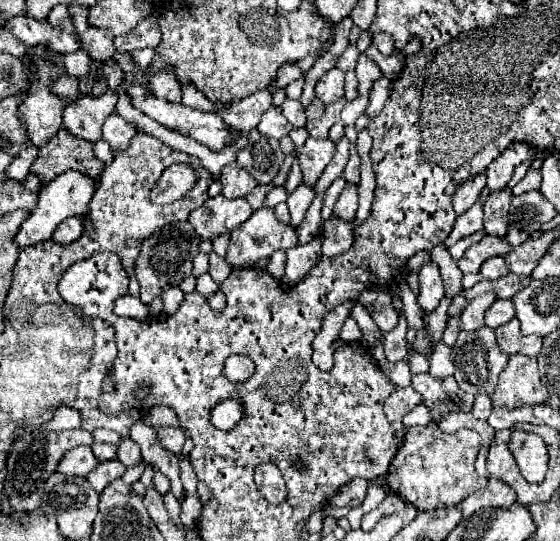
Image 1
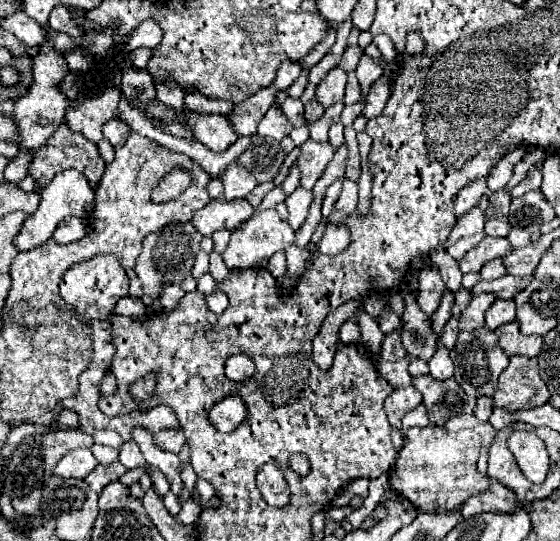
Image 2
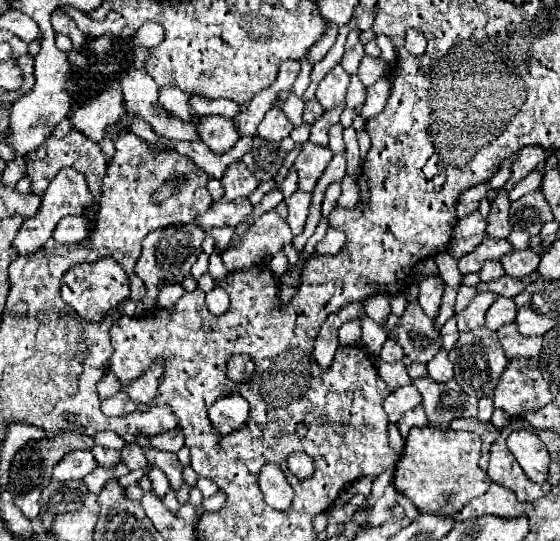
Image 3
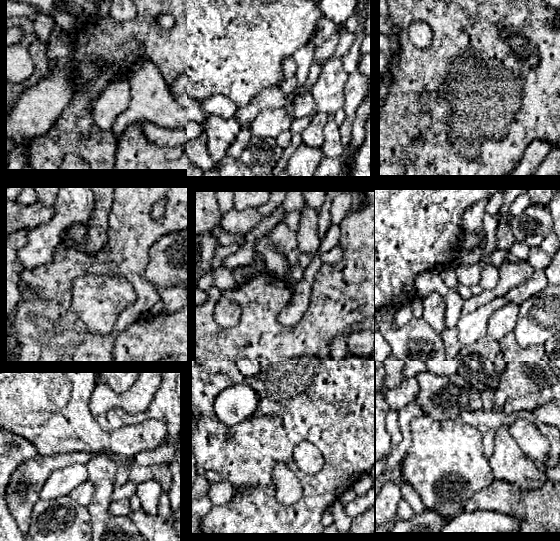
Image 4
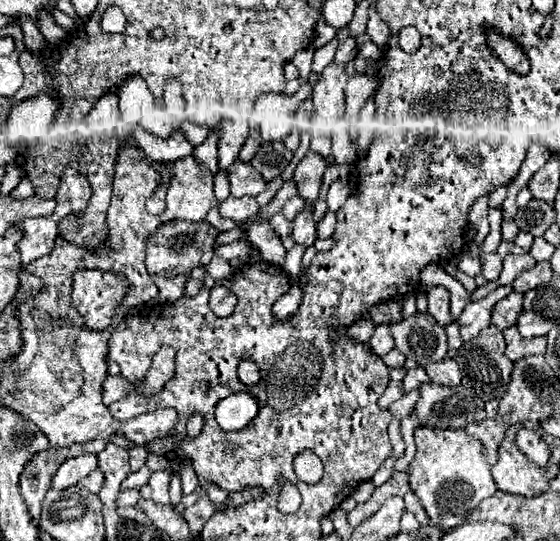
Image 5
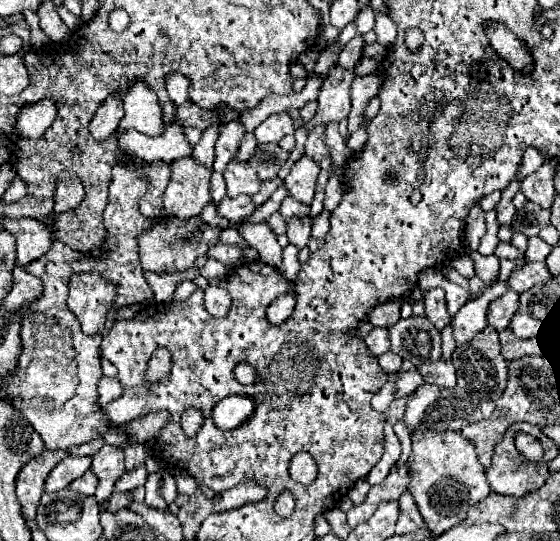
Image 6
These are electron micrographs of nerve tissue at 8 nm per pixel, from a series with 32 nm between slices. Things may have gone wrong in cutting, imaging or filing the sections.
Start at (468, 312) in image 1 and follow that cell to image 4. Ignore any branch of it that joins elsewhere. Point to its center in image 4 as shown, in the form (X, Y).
(472, 326)

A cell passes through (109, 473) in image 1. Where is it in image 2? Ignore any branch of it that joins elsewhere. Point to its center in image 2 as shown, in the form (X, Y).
(103, 474)

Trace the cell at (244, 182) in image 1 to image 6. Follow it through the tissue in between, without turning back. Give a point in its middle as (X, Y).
(241, 178)

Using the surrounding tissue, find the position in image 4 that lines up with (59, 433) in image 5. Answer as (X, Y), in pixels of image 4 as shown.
(47, 445)

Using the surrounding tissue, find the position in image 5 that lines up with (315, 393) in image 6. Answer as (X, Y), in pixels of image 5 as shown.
(320, 393)

